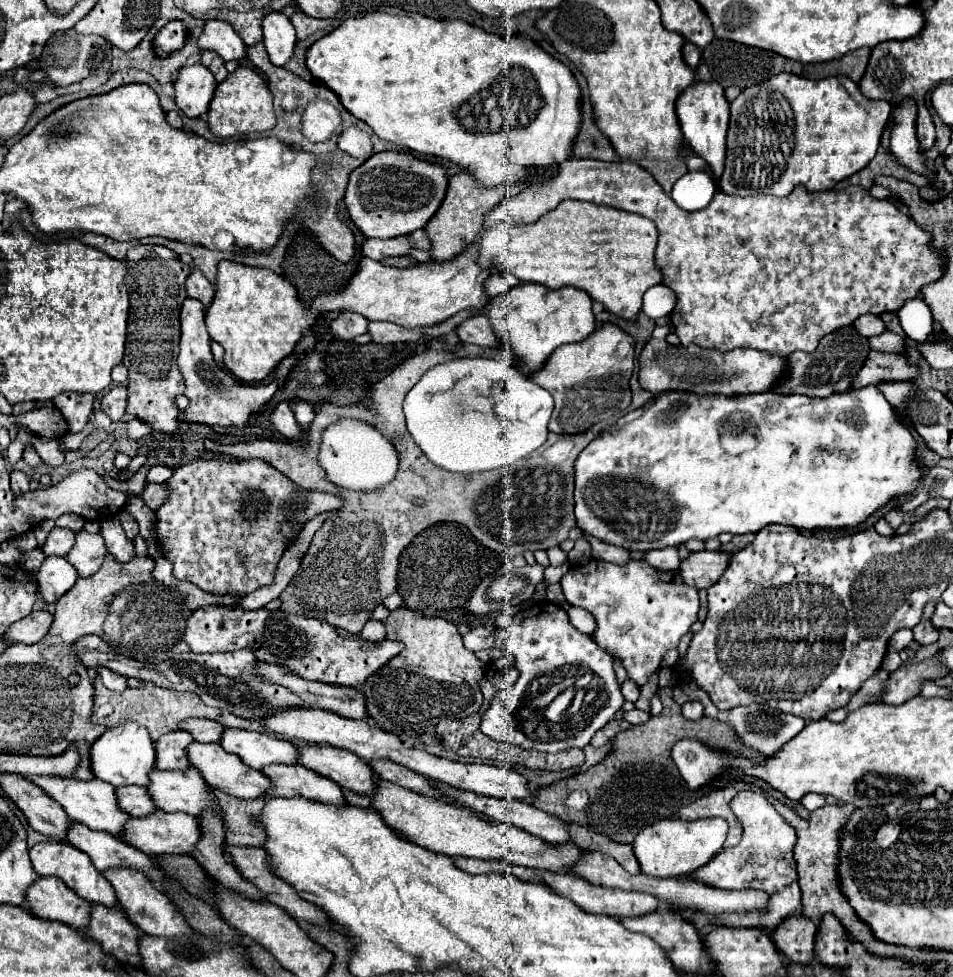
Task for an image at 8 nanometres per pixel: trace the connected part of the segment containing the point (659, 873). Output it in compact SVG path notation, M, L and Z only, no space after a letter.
M720 817L698 819L698 821L680 821L680 819L662 819L652 827L642 829L634 841L632 851L640 863L640 871L650 877L680 877L696 871L716 857L722 849L722 843L728 833L728 823Z

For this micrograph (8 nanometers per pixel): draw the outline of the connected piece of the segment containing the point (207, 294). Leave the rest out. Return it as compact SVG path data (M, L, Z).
M192 269L192 275L186 279L186 289L188 289L188 297L198 299L204 309L208 309L208 305L214 299L214 285L202 275L200 269Z

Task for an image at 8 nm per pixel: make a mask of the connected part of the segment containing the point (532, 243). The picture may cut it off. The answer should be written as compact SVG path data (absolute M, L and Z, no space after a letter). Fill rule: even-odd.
M562 201L554 211L550 211L548 215L544 215L538 223L532 223L532 225L518 225L518 227L510 227L508 223L498 223L496 227L492 227L490 231L484 231L482 239L480 239L480 265L482 267L492 267L494 271L510 271L510 273L516 273L518 279L522 283L540 283L540 285L546 285L550 289L560 289L560 287L566 287L566 285L572 285L572 287L578 287L578 289L584 289L590 299L598 301L604 305L604 309L620 319L626 319L626 321L638 321L638 313L642 309L642 295L646 293L646 289L654 287L654 285L660 285L662 283L662 271L660 267L656 267L656 259L654 259L654 249L656 249L656 239L658 239L658 231L654 227L654 223L646 217L640 217L640 215L634 215L634 213L626 213L626 211L620 211L620 209L612 209L612 207L602 207L602 205L592 205L592 203L580 203L580 201Z

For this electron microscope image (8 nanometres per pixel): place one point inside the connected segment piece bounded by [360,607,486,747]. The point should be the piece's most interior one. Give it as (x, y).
(405, 697)

